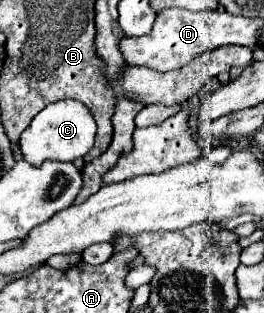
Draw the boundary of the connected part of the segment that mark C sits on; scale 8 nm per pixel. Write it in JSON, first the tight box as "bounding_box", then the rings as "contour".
{"bounding_box":[20,99,96,165],"contour":[[[62,99],[56,103],[46,105],[28,125],[28,129],[20,137],[20,149],[24,155],[24,161],[32,165],[40,165],[46,159],[52,161],[74,161],[78,157],[84,157],[94,147],[96,137],[96,121],[86,105],[80,105],[80,101]]]}

